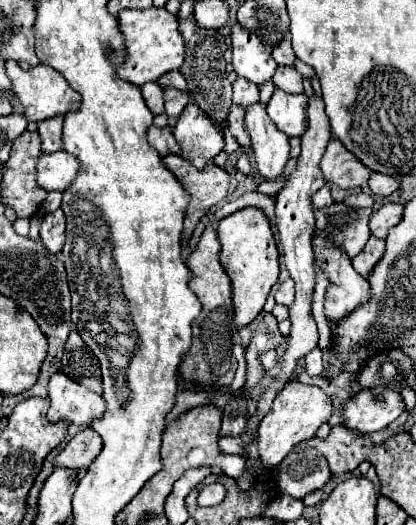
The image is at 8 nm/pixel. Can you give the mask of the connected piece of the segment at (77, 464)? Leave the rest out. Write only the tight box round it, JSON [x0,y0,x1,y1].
[54,427,102,469]

